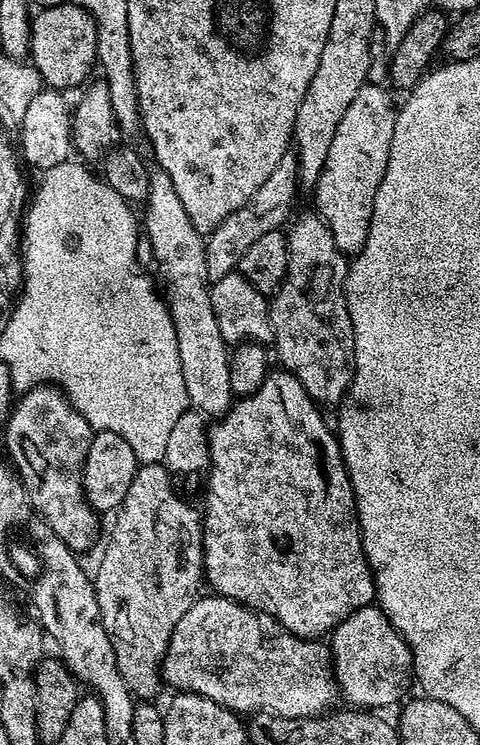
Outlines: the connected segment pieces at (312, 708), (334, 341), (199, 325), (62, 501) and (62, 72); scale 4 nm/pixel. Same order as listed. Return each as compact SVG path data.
M201 595L174 628L164 655L163 683L172 690L197 692L237 714L325 715L338 700L331 647L319 639L307 640L285 631L280 636L264 636L260 620L245 604L225 596Z
M310 210L305 216L298 216L291 221L286 232L288 237L286 278L281 282L280 289L271 297L266 316L272 319L272 336L276 339L276 352L284 363L281 364L283 371L295 374L298 382L302 382L308 397L315 400L317 405L336 406L348 395L348 388L352 384L352 374L356 366L354 326L350 322L350 310L346 306L344 293L350 260L347 255L340 252L332 237L330 226L319 214Z
M156 170L150 175L148 198L142 212L142 228L148 231L148 244L152 247L152 256L156 259L156 268L160 271L160 280L164 283L162 296L168 306L168 313L178 338L178 358L182 358L182 382L186 382L186 394L191 407L208 418L219 418L232 407L234 397L230 386L230 366L228 358L230 345L222 338L221 317L216 317L216 308L212 305L212 296L208 293L210 281L206 270L205 237L190 222L190 214L182 207L174 184L166 173Z
M39 384L15 401L3 427L7 459L24 483L39 519L48 523L70 551L77 554L90 551L96 544L101 520L84 493L84 463L94 435L90 422L74 410L59 386Z
M75 2L39 9L31 17L30 62L49 89L79 89L85 83L84 75L90 75L97 63L96 23L92 15Z

